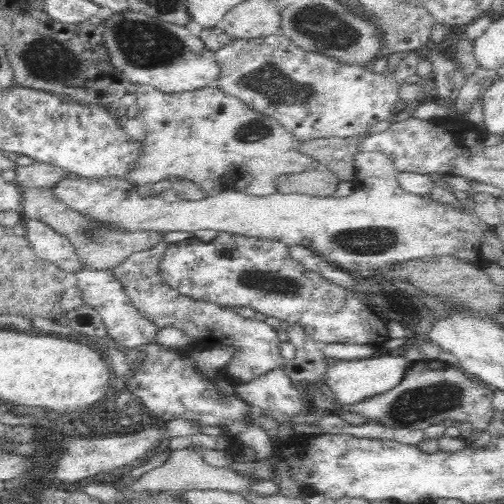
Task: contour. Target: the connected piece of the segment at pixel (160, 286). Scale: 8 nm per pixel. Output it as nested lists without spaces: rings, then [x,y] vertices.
[[[164,241],[148,252],[132,254],[122,266],[114,268],[112,273],[124,285],[124,290],[134,305],[134,308],[158,329],[175,328],[184,333],[192,342],[214,339],[219,345],[232,348],[234,354],[224,367],[230,380],[237,380],[239,384],[252,382],[258,376],[281,368],[284,358],[278,349],[280,340],[277,337],[278,330],[274,331],[264,321],[257,317],[245,319],[229,308],[221,307],[214,303],[197,301],[181,295],[170,288],[160,275],[160,262],[166,256],[169,244]]]

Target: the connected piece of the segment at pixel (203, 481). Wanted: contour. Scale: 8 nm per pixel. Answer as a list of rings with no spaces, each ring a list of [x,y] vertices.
[[[197,448],[171,451],[169,461],[161,468],[152,470],[140,477],[130,487],[134,491],[164,489],[168,493],[190,492],[190,490],[223,490],[228,492],[246,492],[254,479],[246,479],[240,472],[234,473],[230,468],[212,468],[204,461],[204,454]]]

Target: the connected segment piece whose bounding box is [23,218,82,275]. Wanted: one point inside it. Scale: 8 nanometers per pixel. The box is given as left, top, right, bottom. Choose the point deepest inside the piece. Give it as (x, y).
(49, 245)

